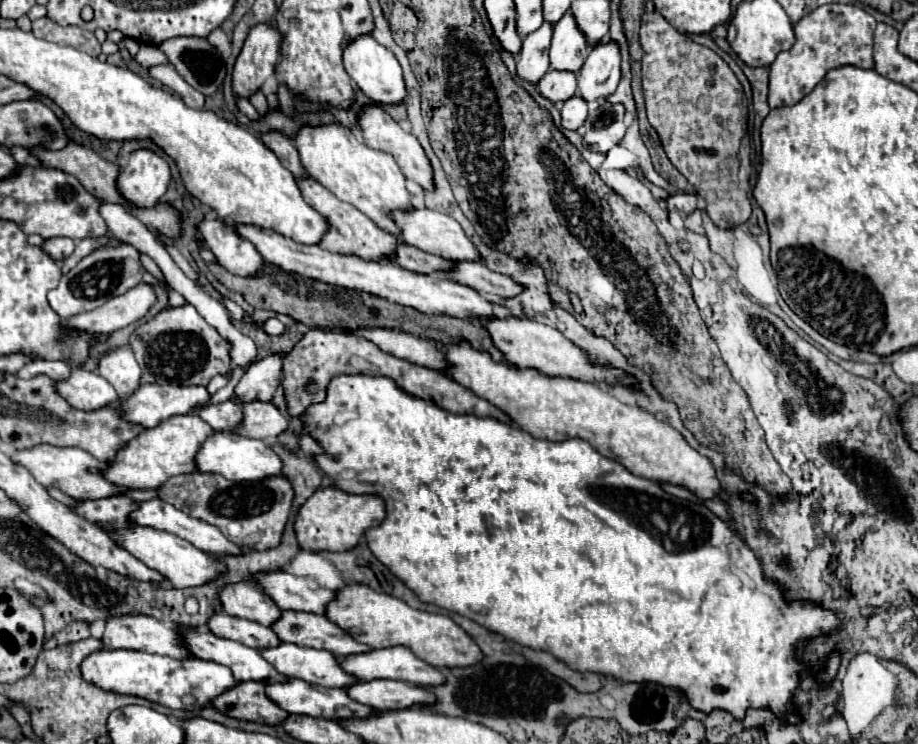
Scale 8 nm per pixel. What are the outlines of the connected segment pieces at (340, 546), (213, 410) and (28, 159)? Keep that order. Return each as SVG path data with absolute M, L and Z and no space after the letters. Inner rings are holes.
M334 487L318 489L300 509L294 521L294 533L300 549L304 551L348 551L356 547L358 539L368 527L376 527L386 517L384 501L372 495L350 495Z
M226 401L226 403L218 403L218 405L208 405L198 415L214 431L226 431L226 429L230 431L232 427L236 427L240 423L242 409L238 405L234 405L232 401Z
M10 147L8 151L10 151L10 155L12 155L18 163L24 163L24 165L40 165L38 159L32 157L24 147Z

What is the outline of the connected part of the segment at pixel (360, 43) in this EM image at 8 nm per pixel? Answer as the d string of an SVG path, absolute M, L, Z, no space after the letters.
M358 35L348 41L344 47L344 69L350 75L350 79L360 87L370 101L382 105L382 103L400 103L406 97L406 87L402 79L402 69L394 57L392 51L388 51L384 45L374 41L372 35Z

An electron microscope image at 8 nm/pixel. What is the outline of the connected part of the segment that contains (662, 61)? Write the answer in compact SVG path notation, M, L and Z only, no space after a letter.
M644 13L642 87L650 125L660 135L672 165L708 203L708 215L720 229L750 219L750 139L746 133L748 103L732 69L722 57L676 31L660 13Z

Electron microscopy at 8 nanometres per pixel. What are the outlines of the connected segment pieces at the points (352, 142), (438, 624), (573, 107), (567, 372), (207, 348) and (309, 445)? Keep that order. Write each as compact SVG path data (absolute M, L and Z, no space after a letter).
M340 123L302 125L292 141L298 149L300 163L310 177L320 181L340 201L346 201L368 215L380 229L388 233L398 233L396 225L388 219L386 213L392 209L412 209L412 205L410 193L404 185L404 175L388 153L366 147L352 129Z
M348 583L336 589L334 599L326 605L326 617L358 643L364 643L372 649L382 645L404 645L418 659L436 667L474 665L474 661L482 657L482 653L478 653L478 645L474 645L466 631L450 617L412 609L402 599L378 593L364 583Z
M572 97L570 101L564 101L560 107L562 115L562 127L578 131L578 127L584 125L586 115L588 115L588 105L580 97Z
M478 317L474 321L488 331L492 343L496 345L498 351L502 351L504 359L518 367L534 367L544 375L560 375L582 381L606 381L614 385L628 385L634 381L632 377L624 375L618 369L598 367L590 363L588 357L580 351L580 347L570 343L558 329L552 329L544 323L532 321L528 317Z
M188 303L166 307L156 317L136 327L130 335L130 349L142 369L142 383L206 387L212 377L228 375L232 369L228 343Z
M298 431L300 435L300 449L306 453L306 455L314 455L314 453L322 453L322 447L310 437L310 435L304 435L302 431Z

